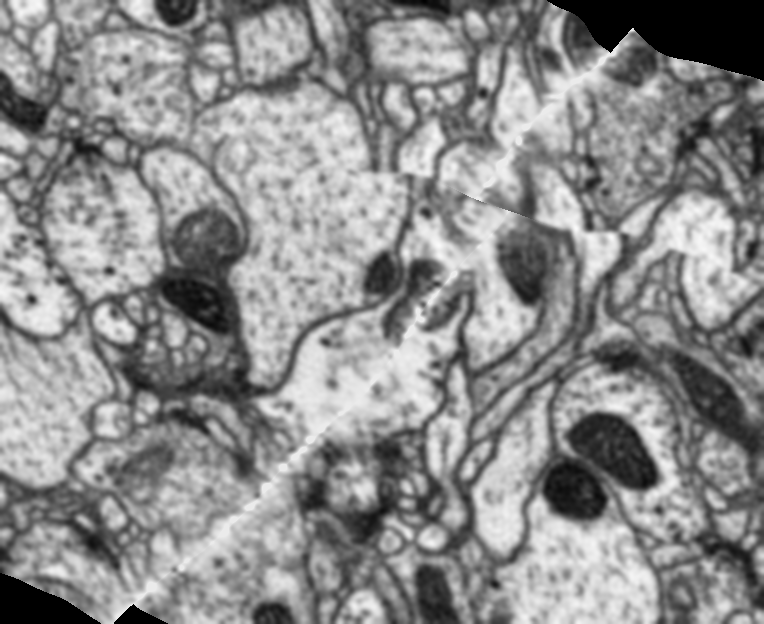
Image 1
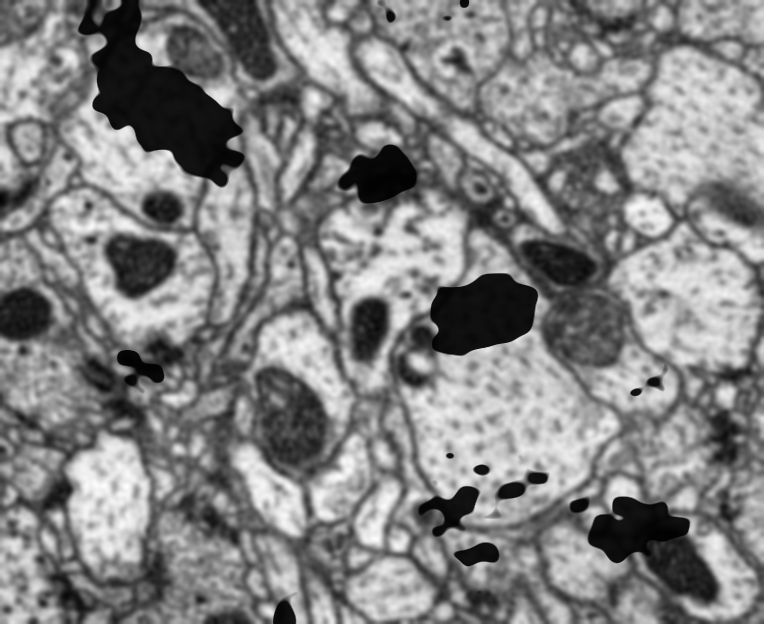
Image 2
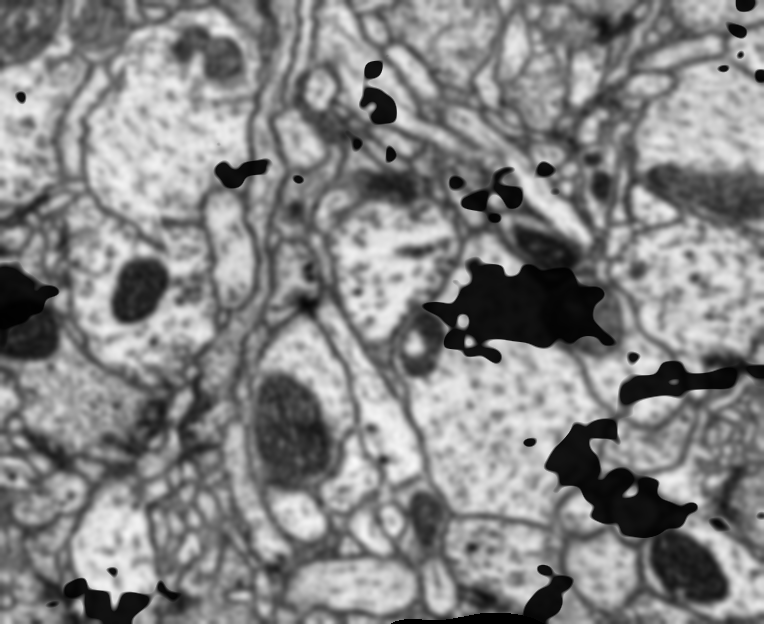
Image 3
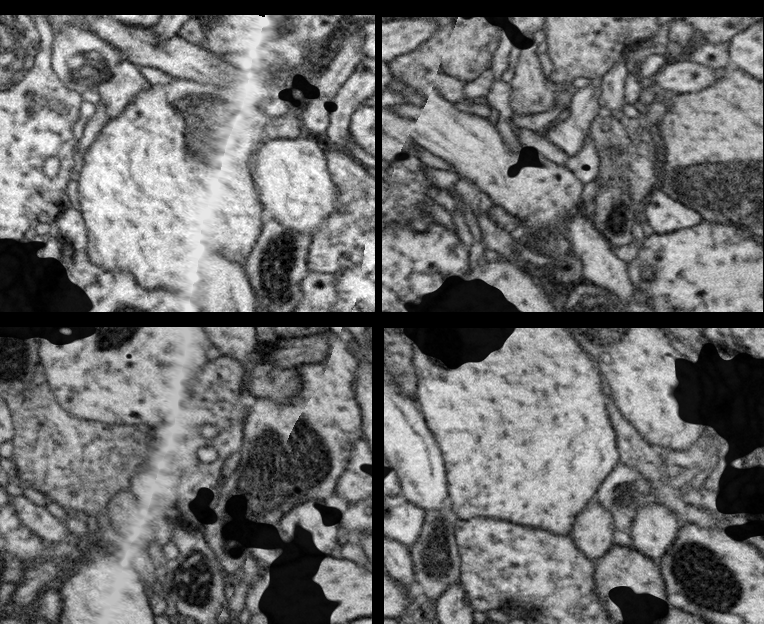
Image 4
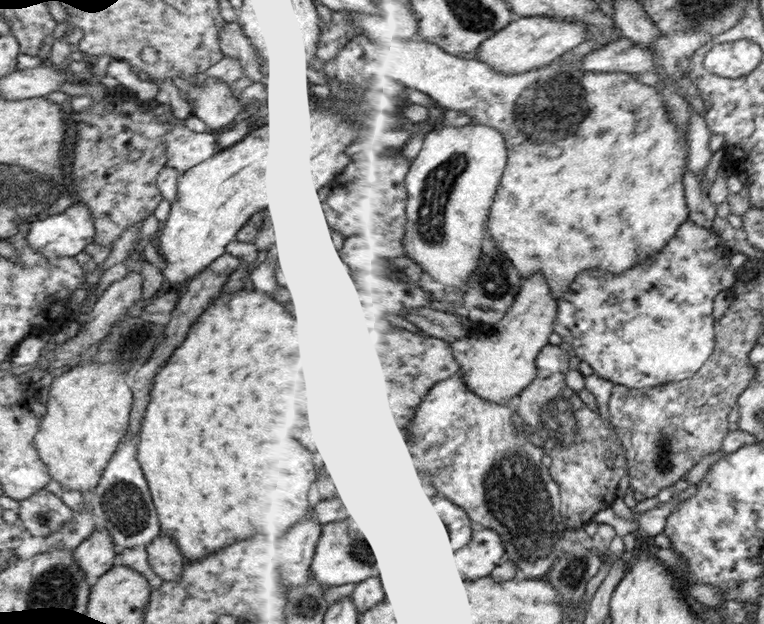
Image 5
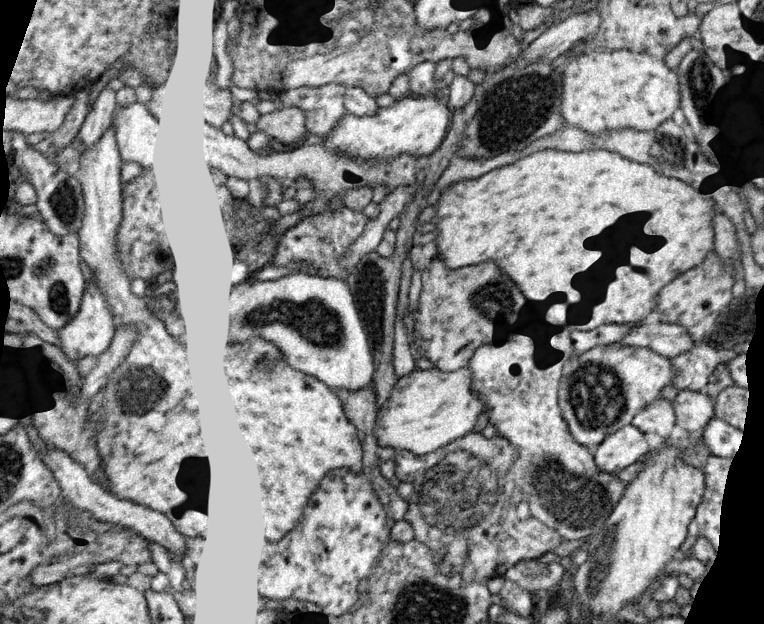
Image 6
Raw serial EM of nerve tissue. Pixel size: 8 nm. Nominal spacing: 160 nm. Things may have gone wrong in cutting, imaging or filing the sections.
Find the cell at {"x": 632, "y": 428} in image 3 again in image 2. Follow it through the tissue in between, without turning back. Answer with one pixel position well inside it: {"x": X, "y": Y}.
{"x": 617, "y": 457}

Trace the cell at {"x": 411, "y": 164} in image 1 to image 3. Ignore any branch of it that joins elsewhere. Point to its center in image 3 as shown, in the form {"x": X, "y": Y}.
{"x": 363, "y": 524}

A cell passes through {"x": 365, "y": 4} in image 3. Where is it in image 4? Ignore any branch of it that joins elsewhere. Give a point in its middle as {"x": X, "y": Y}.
{"x": 390, "y": 39}

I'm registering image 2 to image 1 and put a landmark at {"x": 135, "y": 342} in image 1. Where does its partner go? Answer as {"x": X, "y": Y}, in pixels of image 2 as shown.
{"x": 616, "y": 206}

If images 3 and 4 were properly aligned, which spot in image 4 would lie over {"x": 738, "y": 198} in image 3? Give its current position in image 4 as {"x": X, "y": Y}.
{"x": 747, "y": 199}

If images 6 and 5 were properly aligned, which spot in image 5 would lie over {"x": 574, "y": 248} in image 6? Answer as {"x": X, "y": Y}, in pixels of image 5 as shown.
{"x": 236, "y": 452}

